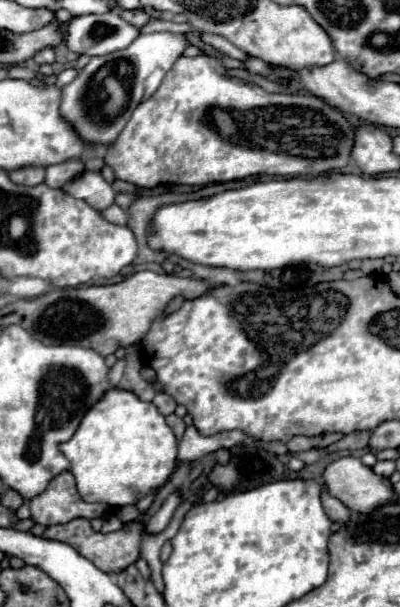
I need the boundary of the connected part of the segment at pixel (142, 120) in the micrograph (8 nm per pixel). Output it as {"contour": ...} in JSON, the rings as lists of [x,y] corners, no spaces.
{"contour":[[[179,57],[175,65],[167,71],[163,77],[159,89],[147,99],[147,105],[139,105],[131,119],[127,121],[123,133],[111,143],[111,147],[105,153],[105,163],[113,169],[115,177],[121,181],[129,181],[139,187],[157,187],[157,185],[209,185],[209,183],[227,183],[235,179],[243,179],[249,175],[281,175],[281,177],[295,177],[295,175],[319,175],[329,169],[341,169],[347,165],[353,145],[353,125],[331,105],[327,105],[319,97],[295,97],[295,95],[283,95],[283,93],[267,93],[265,89],[249,83],[239,83],[233,77],[229,77],[227,69],[221,65],[215,57]]]}

